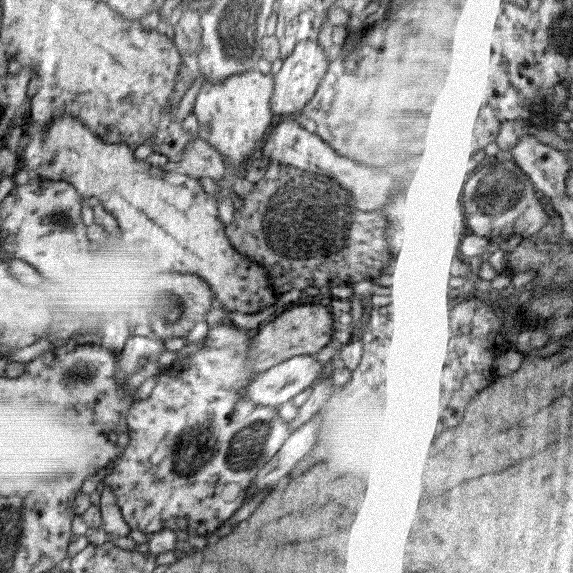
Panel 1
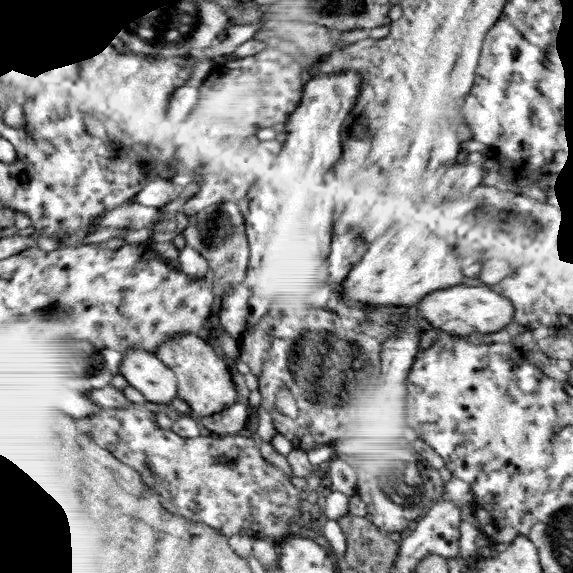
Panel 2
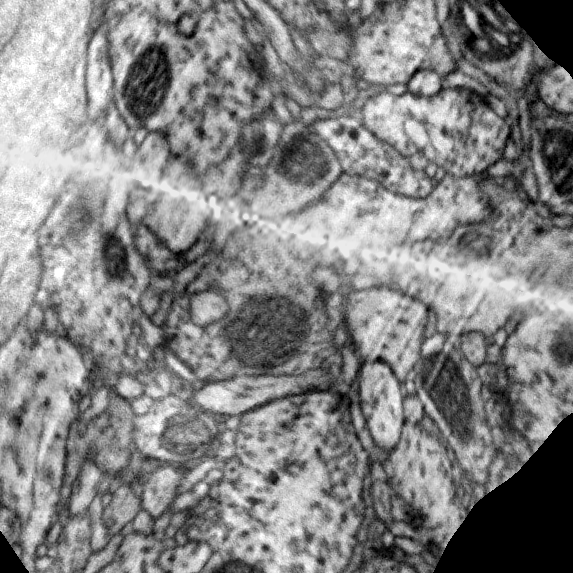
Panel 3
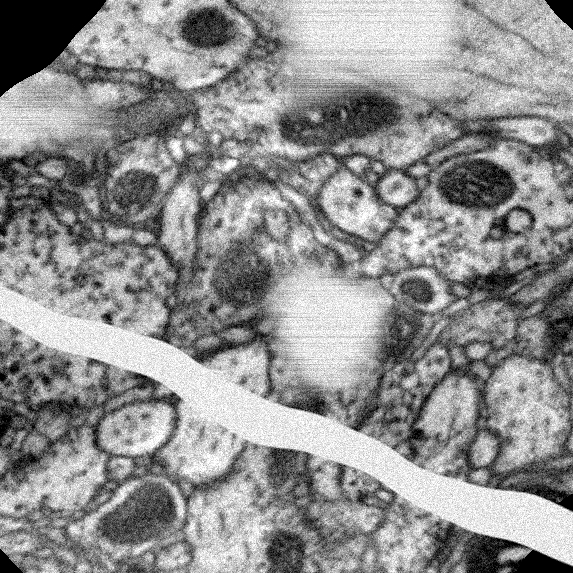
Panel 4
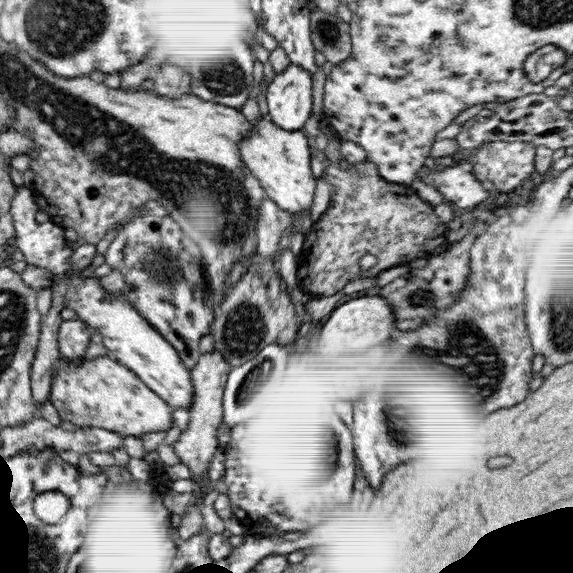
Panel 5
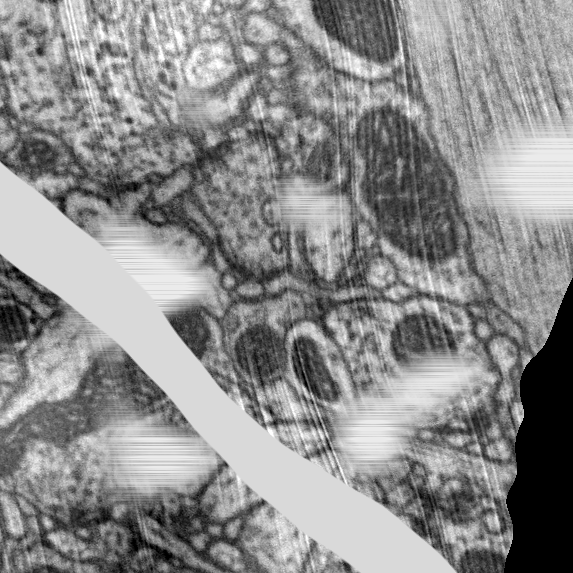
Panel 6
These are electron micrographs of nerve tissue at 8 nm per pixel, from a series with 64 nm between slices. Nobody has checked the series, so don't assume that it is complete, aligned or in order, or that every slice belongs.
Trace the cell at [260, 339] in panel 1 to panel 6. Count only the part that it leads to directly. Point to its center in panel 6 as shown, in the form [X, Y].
[329, 232]

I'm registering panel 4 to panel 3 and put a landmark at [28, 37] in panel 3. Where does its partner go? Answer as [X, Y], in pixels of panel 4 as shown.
[549, 53]

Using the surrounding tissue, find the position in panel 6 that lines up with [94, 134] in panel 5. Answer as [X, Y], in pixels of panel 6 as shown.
[25, 446]

